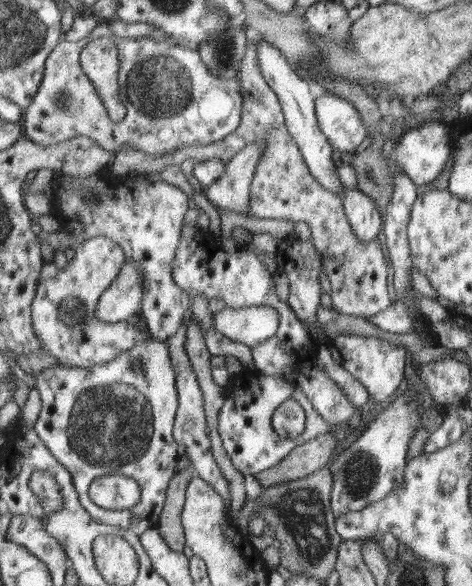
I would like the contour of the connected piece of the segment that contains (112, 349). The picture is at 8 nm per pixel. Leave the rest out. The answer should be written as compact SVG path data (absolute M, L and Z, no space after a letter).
M92 237L81 247L75 248L75 258L67 264L67 268L59 270L59 275L56 278L44 280L39 284L38 294L31 303L31 324L41 341L41 350L43 351L45 348L48 350L43 354L51 356L53 364L58 367L90 369L93 366L113 361L116 357L133 349L137 342L145 342L153 337L148 330L141 329L131 320L111 323L101 322L95 318L98 299L118 278L119 270L124 268L126 262L125 252L119 243L115 243L108 237Z

